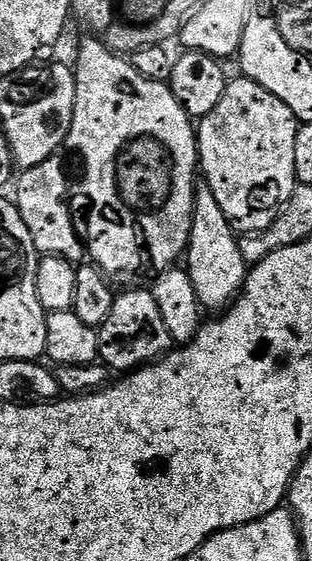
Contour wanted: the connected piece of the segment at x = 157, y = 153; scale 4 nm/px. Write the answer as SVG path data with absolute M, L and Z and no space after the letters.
M91 38L95 39L87 39L80 45L79 56L76 57L75 63L73 62L75 80L77 81L77 101L73 113L73 125L69 129L65 144L66 150L71 150L83 162L83 187L87 190L88 197L91 198L91 212L87 215L87 235L85 231L85 247L89 255L95 258L92 259L94 266L98 267L108 277L123 274L135 275L138 271L151 270L155 270L155 273L162 273L174 268L184 258L187 242L191 240L195 184L197 182L197 172L201 167L197 127L192 116L188 115L184 107L177 101L177 97L172 93L167 83L158 83L152 79L141 77L141 73L137 73L134 62L128 61L122 54L116 54L108 44L106 47L99 40L102 38Z

